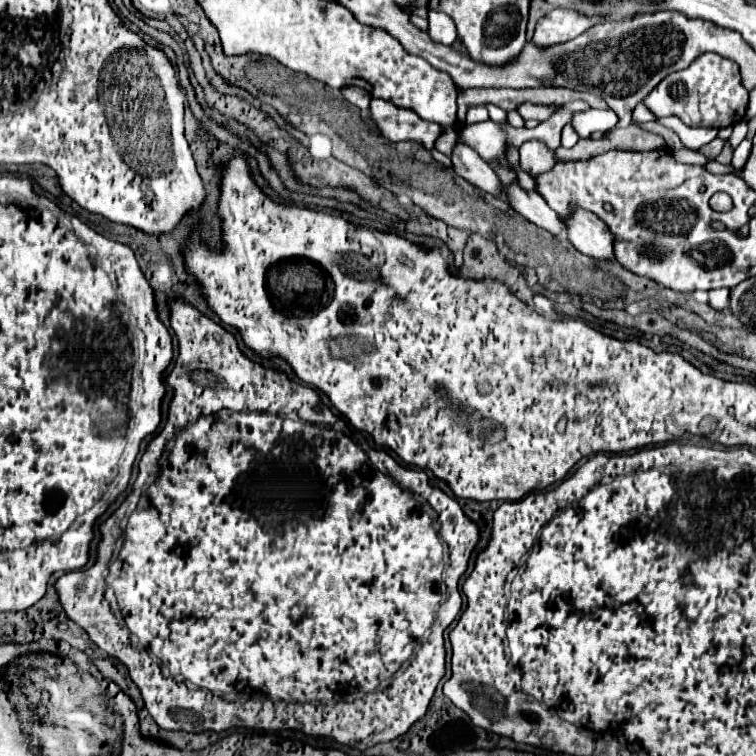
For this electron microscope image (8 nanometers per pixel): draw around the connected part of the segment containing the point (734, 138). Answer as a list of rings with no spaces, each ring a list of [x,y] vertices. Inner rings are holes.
[[[745,121],[733,125],[733,133],[731,133],[731,139],[729,139],[731,149],[735,149],[735,147],[745,139],[745,135],[747,135],[747,123],[745,123]]]

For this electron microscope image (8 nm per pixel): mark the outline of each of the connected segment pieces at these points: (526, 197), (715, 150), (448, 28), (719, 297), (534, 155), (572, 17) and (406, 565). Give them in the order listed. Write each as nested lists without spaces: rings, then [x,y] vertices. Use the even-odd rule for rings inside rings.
[[[515,183],[511,187],[505,187],[505,199],[527,221],[539,225],[541,229],[549,231],[551,235],[559,235],[565,231],[563,219],[545,203],[545,199],[541,199],[541,195],[527,193],[527,191],[519,189],[519,185]]]
[[[717,137],[713,141],[711,141],[709,144],[699,149],[699,153],[704,154],[710,159],[715,159],[717,155],[719,155],[719,153],[721,152],[724,144],[725,144],[725,141]]]
[[[429,11],[429,37],[437,43],[451,45],[457,37],[455,23],[449,19],[449,15],[439,11]]]
[[[711,289],[709,291],[709,305],[713,309],[725,309],[727,307],[727,299],[729,299],[729,291],[727,289]]]
[[[539,141],[525,143],[519,149],[519,161],[521,161],[521,169],[525,173],[529,173],[531,177],[539,177],[541,173],[551,171],[555,165],[553,151],[543,147],[543,143],[539,143]]]
[[[553,9],[551,13],[547,13],[545,17],[541,17],[537,21],[531,43],[537,43],[537,47],[565,43],[565,41],[581,35],[583,31],[587,31],[589,27],[593,27],[599,21],[601,21],[601,17],[589,19],[577,11]]]
[[[169,297],[169,299],[167,299],[167,307],[169,307],[169,323],[171,323],[171,329],[173,329],[173,333],[175,333],[175,337],[177,337],[177,341],[179,341],[179,355],[177,355],[177,359],[175,359],[175,365],[173,365],[173,369],[171,369],[171,371],[169,371],[169,373],[167,373],[167,385],[169,385],[169,387],[171,387],[171,389],[173,389],[173,399],[171,399],[171,403],[169,403],[169,417],[167,417],[167,423],[165,423],[165,427],[163,427],[163,429],[161,429],[161,431],[159,431],[159,432],[158,432],[158,433],[157,433],[157,434],[155,434],[155,435],[154,435],[154,437],[155,437],[155,438],[153,438],[153,439],[152,439],[152,440],[151,440],[151,441],[150,441],[150,442],[149,442],[149,443],[148,443],[148,446],[147,446],[147,448],[146,448],[146,450],[145,450],[145,452],[144,452],[144,453],[145,453],[145,454],[143,454],[143,455],[142,455],[142,457],[141,457],[141,460],[140,460],[140,461],[141,461],[141,462],[140,462],[140,463],[139,463],[139,473],[138,473],[138,474],[139,474],[139,476],[138,476],[138,477],[139,477],[139,479],[137,479],[137,483],[135,483],[135,489],[133,489],[133,493],[131,493],[131,497],[137,497],[137,499],[139,499],[139,501],[137,501],[137,507],[136,507],[136,505],[133,505],[133,504],[132,504],[132,503],[131,503],[131,502],[123,502],[123,503],[122,503],[122,505],[121,505],[121,506],[120,506],[120,507],[119,507],[119,509],[117,509],[117,511],[115,511],[115,513],[113,513],[113,515],[111,515],[111,517],[109,517],[109,519],[107,519],[107,521],[105,521],[105,523],[103,523],[103,525],[101,525],[101,541],[99,541],[99,545],[97,545],[97,561],[95,561],[95,565],[93,565],[93,567],[89,567],[89,569],[85,569],[85,571],[83,571],[83,569],[81,569],[81,571],[73,571],[73,573],[65,573],[65,575],[63,575],[63,577],[59,577],[59,579],[57,579],[57,581],[55,581],[55,591],[57,591],[57,597],[59,597],[59,603],[61,603],[61,607],[63,607],[63,611],[65,611],[65,615],[67,615],[67,617],[69,617],[69,619],[71,619],[71,621],[73,621],[73,623],[77,623],[77,625],[79,625],[79,627],[83,627],[83,625],[87,625],[87,627],[85,627],[85,631],[87,631],[87,635],[89,635],[89,639],[91,639],[91,641],[93,641],[93,643],[95,643],[95,645],[97,645],[97,647],[99,647],[99,649],[103,649],[103,651],[105,651],[105,653],[109,653],[109,655],[113,655],[113,657],[117,657],[117,659],[119,659],[119,661],[121,661],[121,663],[123,663],[123,665],[125,665],[125,667],[127,667],[127,669],[129,669],[129,675],[131,675],[131,679],[133,679],[133,683],[135,683],[135,685],[137,685],[137,687],[139,687],[139,691],[141,691],[141,697],[143,697],[143,703],[145,703],[145,707],[147,707],[147,711],[149,711],[149,715],[151,715],[151,717],[153,717],[153,719],[155,719],[155,723],[157,723],[157,725],[159,725],[159,727],[161,727],[161,729],[167,729],[167,731],[185,731],[185,733],[203,733],[203,731],[215,731],[215,733],[221,733],[221,731],[227,731],[227,729],[233,729],[233,727],[245,727],[245,729],[261,729],[261,731],[267,731],[267,733],[281,733],[281,731],[301,731],[301,733],[303,733],[303,735],[307,735],[307,737],[315,737],[315,739],[331,739],[331,741],[337,741],[337,743],[341,743],[341,745],[349,745],[349,747],[353,747],[353,749],[359,749],[359,751],[363,751],[363,749],[367,749],[367,747],[373,747],[373,745],[377,745],[377,743],[385,743],[385,741],[393,741],[393,739],[397,739],[397,737],[401,737],[401,735],[405,735],[405,733],[407,733],[407,731],[409,731],[409,727],[411,727],[411,725],[413,725],[413,723],[415,723],[415,721],[419,721],[419,719],[421,719],[421,717],[423,717],[423,715],[425,715],[425,713],[427,713],[427,707],[429,707],[429,701],[431,701],[431,697],[433,697],[433,693],[435,693],[435,689],[437,689],[437,683],[439,683],[439,681],[441,681],[441,679],[443,679],[443,675],[445,675],[445,647],[443,647],[443,631],[445,631],[445,629],[447,629],[447,627],[449,627],[449,625],[451,625],[451,621],[453,621],[453,619],[455,619],[455,617],[457,617],[457,613],[459,613],[459,609],[461,609],[461,595],[459,595],[459,589],[457,589],[457,585],[459,585],[459,579],[461,579],[461,575],[463,575],[463,573],[465,573],[465,569],[467,569],[467,563],[469,563],[469,557],[471,557],[471,555],[472,555],[472,553],[473,553],[473,551],[475,551],[475,547],[477,547],[477,543],[479,543],[479,539],[480,539],[480,530],[479,530],[479,525],[477,525],[477,523],[475,523],[475,521],[471,521],[471,519],[469,519],[469,517],[467,517],[467,515],[465,515],[465,513],[463,513],[463,509],[461,509],[461,505],[459,505],[459,503],[457,503],[457,501],[455,501],[455,499],[451,499],[451,497],[449,497],[449,495],[445,495],[445,493],[443,493],[443,491],[441,491],[441,489],[439,489],[439,487],[435,487],[435,485],[431,485],[431,483],[429,483],[429,477],[427,477],[427,473],[423,473],[423,471],[411,471],[411,469],[405,469],[405,467],[401,467],[401,465],[397,465],[397,463],[395,463],[395,461],[393,461],[393,459],[391,459],[391,463],[393,463],[393,469],[391,469],[391,467],[389,467],[389,469],[387,469],[387,473],[389,473],[389,475],[391,475],[391,477],[393,477],[393,479],[395,479],[395,481],[397,481],[397,483],[393,483],[393,479],[389,479],[389,475],[385,475],[385,473],[383,473],[383,471],[379,471],[379,469],[377,469],[377,467],[373,467],[373,463],[371,463],[371,461],[369,461],[369,457],[367,457],[367,453],[365,453],[365,451],[363,451],[363,449],[361,449],[361,447],[359,447],[359,443],[357,443],[357,441],[353,441],[353,439],[351,439],[351,437],[347,437],[347,435],[345,435],[345,433],[339,433],[339,431],[335,431],[335,429],[331,429],[331,427],[333,427],[333,425],[331,425],[331,423],[323,423],[323,413],[327,413],[327,411],[329,411],[329,409],[325,409],[325,411],[319,411],[319,409],[317,409],[317,405],[319,405],[319,397],[317,397],[317,393],[315,393],[315,391],[313,391],[313,389],[309,389],[309,387],[307,387],[307,385],[301,385],[301,383],[297,383],[297,381],[293,381],[293,379],[289,379],[289,377],[287,377],[287,375],[285,375],[285,373],[283,373],[283,371],[279,371],[279,369],[273,369],[273,367],[265,367],[265,365],[261,365],[261,363],[255,363],[255,361],[251,361],[251,359],[249,359],[249,357],[247,357],[247,355],[243,355],[243,351],[241,351],[241,349],[239,349],[239,345],[237,345],[237,339],[235,339],[235,335],[233,335],[233,333],[231,333],[231,331],[227,331],[227,329],[225,329],[225,327],[223,327],[223,325],[219,325],[219,323],[215,323],[215,321],[213,321],[213,319],[209,319],[209,317],[205,317],[205,315],[203,315],[203,313],[201,313],[201,311],[199,311],[199,309],[197,309],[197,307],[195,307],[195,305],[191,305],[191,303],[187,303],[187,301],[185,301],[185,299],[183,299],[183,297]],[[317,433],[321,433],[321,435],[323,435],[323,443],[317,443],[317,441],[315,441],[315,437],[317,437]],[[169,439],[173,439],[173,447],[171,447],[171,449],[169,449],[169,453],[167,453],[167,455],[165,455],[165,457],[163,457],[163,461],[160,461],[160,459],[161,459],[161,457],[162,457],[162,454],[161,454],[161,453],[164,453],[164,452],[165,452],[165,451],[166,451],[166,450],[167,450],[167,446],[166,446],[166,445],[167,445],[167,443],[168,443],[168,441],[169,441]],[[409,491],[413,491],[413,493],[417,493],[417,495],[421,495],[421,497],[423,497],[423,499],[425,499],[425,501],[427,501],[427,503],[429,503],[429,505],[431,505],[431,507],[433,507],[433,509],[435,509],[435,513],[437,513],[437,515],[439,515],[439,519],[441,519],[441,537],[439,537],[439,535],[437,535],[437,529],[435,529],[435,527],[433,527],[433,517],[431,517],[431,513],[429,513],[429,509],[427,509],[427,507],[423,507],[423,503],[421,503],[421,499],[419,499],[419,497],[415,497],[415,495],[413,495],[413,493],[409,493]],[[123,509],[131,509],[131,511],[129,511],[129,515],[127,515],[127,525],[125,525],[125,529],[123,529],[123,531],[121,531],[121,527],[119,527],[119,519],[123,519],[123,517],[125,517],[125,515],[123,515]],[[119,531],[121,531],[121,549],[119,549],[119,553],[117,553],[117,557],[115,557],[115,559],[113,559],[113,561],[111,561],[111,557],[113,557],[113,553],[115,553],[115,549],[117,549],[117,543],[119,543]],[[441,539],[443,539],[443,541],[445,541],[445,543],[447,543],[447,549],[449,549],[449,561],[447,561],[447,569],[445,569],[445,573],[447,573],[447,579],[445,579],[445,583],[447,583],[447,591],[449,591],[449,593],[447,593],[447,601],[443,601],[443,603],[441,603],[441,599],[443,599],[443,591],[441,591],[441,585],[443,585],[443,581],[441,581],[441,573],[443,573],[443,543],[441,543]],[[105,583],[107,583],[107,589],[111,589],[111,591],[113,591],[113,595],[115,595],[115,599],[117,599],[117,609],[119,609],[119,615],[113,615],[113,613],[111,613],[111,609],[105,609],[105,613],[97,613],[97,611],[95,611],[95,613],[93,613],[93,609],[101,609],[101,607],[105,607]],[[407,661],[409,661],[409,665],[407,665],[407,669],[405,669],[405,671],[403,671],[403,673],[401,673],[401,675],[397,675],[397,673],[399,673],[399,669],[401,669],[401,667],[403,667],[403,663],[407,663]],[[381,683],[387,683],[387,689],[385,689],[385,691],[379,691],[379,687],[381,687]]]

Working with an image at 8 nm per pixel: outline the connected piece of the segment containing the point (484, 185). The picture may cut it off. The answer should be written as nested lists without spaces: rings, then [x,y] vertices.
[[[457,141],[457,147],[455,147],[451,159],[453,159],[453,169],[457,175],[467,179],[475,187],[483,189],[485,193],[501,197],[501,179],[471,147]]]

